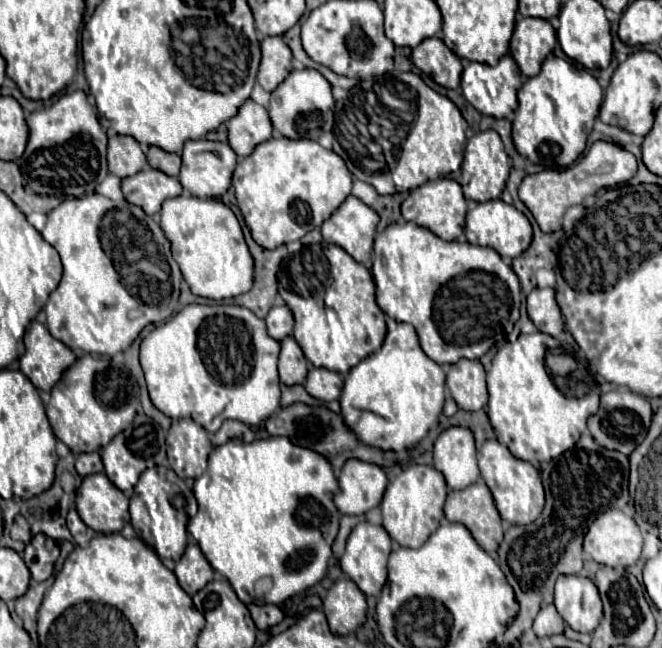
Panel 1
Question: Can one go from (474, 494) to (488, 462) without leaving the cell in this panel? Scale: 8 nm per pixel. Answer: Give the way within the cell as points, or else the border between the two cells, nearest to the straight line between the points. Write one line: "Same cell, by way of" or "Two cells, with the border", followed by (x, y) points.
Two cells, with the border (481, 479), (487, 484), (487, 487), (490, 489), (497, 511), (499, 512), (499, 515), (501, 516), (502, 522), (504, 524)

